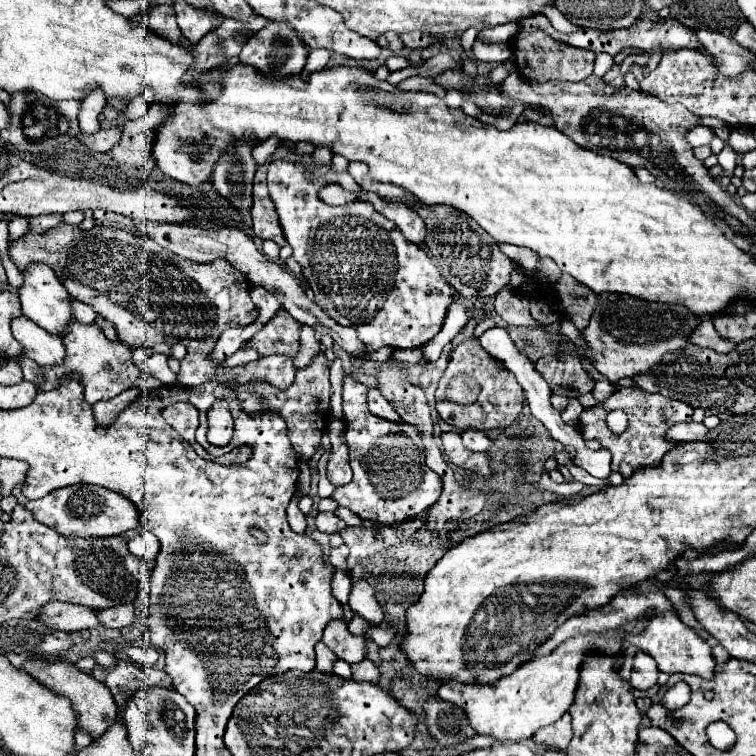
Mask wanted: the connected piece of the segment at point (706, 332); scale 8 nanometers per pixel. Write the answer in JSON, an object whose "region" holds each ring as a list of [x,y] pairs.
{"region":[[[704,318],[702,324],[694,330],[694,334],[690,336],[690,342],[700,346],[700,348],[710,348],[714,352],[720,352],[720,354],[726,354],[730,350],[734,350],[734,342],[730,342],[728,338],[722,338],[716,330],[714,330],[714,324],[710,322],[710,318]]]}

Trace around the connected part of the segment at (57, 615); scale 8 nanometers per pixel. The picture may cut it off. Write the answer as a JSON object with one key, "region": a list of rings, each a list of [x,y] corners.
{"region":[[[50,602],[50,606],[46,604],[40,610],[38,620],[42,620],[44,624],[48,624],[52,628],[66,630],[66,632],[102,626],[98,620],[98,610],[86,608],[86,606],[72,606],[72,604],[64,604],[64,602]]]}

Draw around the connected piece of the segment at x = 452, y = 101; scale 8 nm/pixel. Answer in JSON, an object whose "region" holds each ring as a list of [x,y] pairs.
{"region":[[[449,90],[445,96],[445,103],[450,108],[460,108],[469,96],[457,90]]]}

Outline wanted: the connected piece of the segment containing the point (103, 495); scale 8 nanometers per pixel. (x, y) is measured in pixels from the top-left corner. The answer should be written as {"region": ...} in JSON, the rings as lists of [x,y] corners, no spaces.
{"region":[[[24,484],[16,485],[12,490],[12,494],[18,498],[20,504],[24,504],[38,522],[54,528],[60,534],[78,534],[78,536],[116,536],[116,534],[124,534],[128,530],[134,530],[140,522],[140,514],[138,508],[126,500],[124,496],[120,496],[118,492],[112,492],[108,488],[102,486],[94,486],[94,484],[84,484],[84,486],[66,486],[66,488],[58,488],[50,494],[46,494],[40,500],[26,500],[26,496],[22,494]]]}

